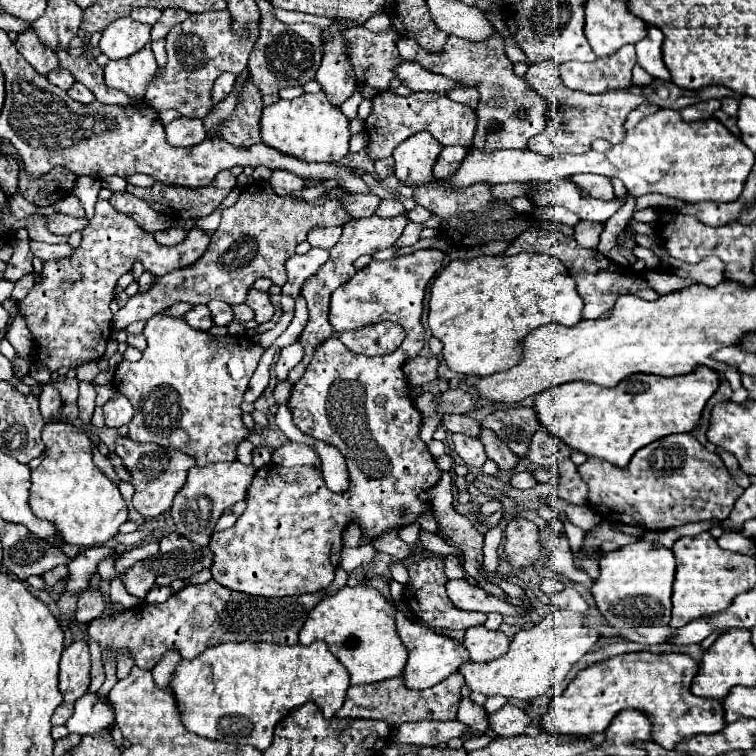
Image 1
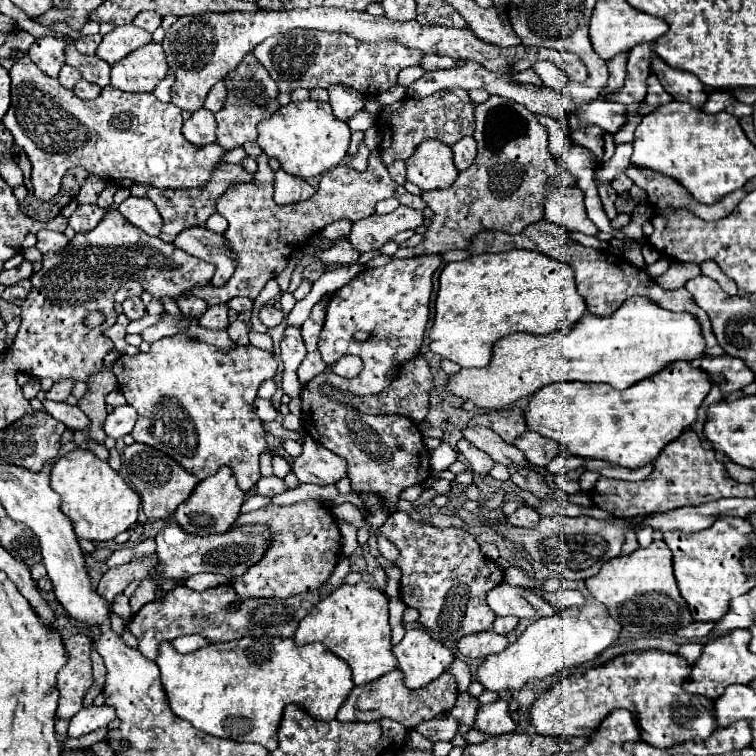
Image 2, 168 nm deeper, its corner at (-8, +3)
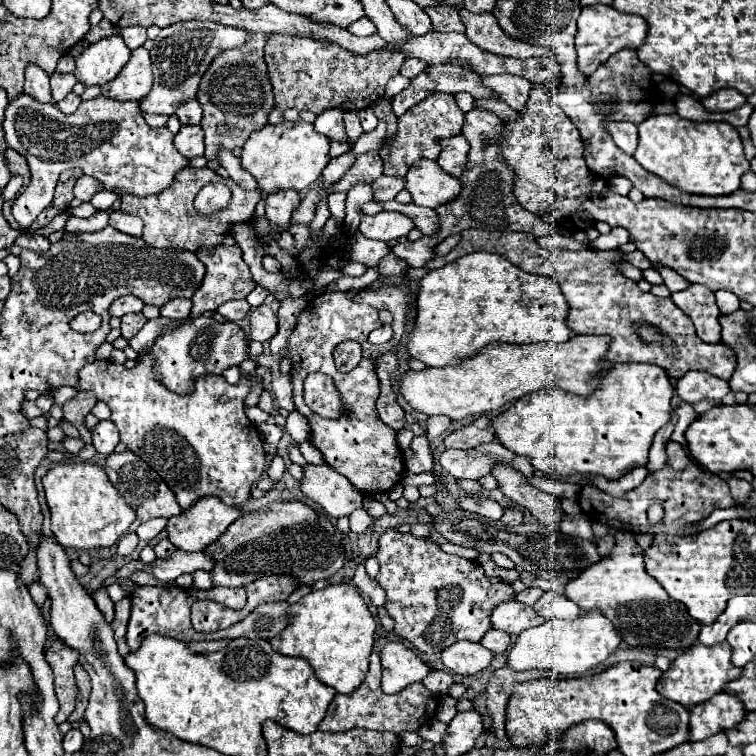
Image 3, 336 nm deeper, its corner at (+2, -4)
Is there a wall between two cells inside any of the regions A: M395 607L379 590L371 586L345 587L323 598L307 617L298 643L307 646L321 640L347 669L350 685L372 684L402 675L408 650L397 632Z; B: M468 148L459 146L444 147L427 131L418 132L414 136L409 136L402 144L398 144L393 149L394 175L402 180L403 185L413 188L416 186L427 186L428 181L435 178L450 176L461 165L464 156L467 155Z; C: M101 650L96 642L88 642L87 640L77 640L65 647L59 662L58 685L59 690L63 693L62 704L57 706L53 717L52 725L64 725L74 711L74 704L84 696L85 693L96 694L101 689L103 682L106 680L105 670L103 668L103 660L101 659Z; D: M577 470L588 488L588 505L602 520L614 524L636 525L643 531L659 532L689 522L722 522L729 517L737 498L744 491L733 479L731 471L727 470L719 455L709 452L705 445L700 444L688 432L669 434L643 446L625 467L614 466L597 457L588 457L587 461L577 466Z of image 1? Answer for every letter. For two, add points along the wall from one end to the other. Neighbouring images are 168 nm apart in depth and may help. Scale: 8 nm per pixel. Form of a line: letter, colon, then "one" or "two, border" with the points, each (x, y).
A: one
B: two, border (443, 146), (432, 165), (431, 170), (434, 176)
C: two, border (89, 642), (87, 644), (89, 652), (88, 692)
D: one

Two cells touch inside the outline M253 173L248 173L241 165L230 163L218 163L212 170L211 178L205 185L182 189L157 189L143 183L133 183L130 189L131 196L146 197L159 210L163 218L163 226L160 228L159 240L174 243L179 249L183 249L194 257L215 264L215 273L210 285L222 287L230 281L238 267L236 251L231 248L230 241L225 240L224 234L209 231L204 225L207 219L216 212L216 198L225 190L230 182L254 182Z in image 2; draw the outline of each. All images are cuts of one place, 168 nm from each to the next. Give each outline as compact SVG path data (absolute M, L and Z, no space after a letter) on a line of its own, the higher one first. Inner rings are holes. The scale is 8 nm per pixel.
M218 163L212 170L211 178L208 178L205 185L182 189L157 189L143 183L133 183L130 189L131 196L146 197L159 210L163 218L163 226L160 228L159 240L167 243L174 243L185 229L190 227L204 227L207 219L216 212L216 198L219 198L221 191L225 190L230 182L254 182L253 173L248 173L241 165L230 163Z
M205 226L190 227L190 229L183 230L179 233L178 237L174 239L174 245L194 257L215 264L215 273L210 282L210 285L215 287L222 287L227 281L230 281L238 267L236 251L231 248L230 241L225 240L224 234L220 235L219 233L209 231Z

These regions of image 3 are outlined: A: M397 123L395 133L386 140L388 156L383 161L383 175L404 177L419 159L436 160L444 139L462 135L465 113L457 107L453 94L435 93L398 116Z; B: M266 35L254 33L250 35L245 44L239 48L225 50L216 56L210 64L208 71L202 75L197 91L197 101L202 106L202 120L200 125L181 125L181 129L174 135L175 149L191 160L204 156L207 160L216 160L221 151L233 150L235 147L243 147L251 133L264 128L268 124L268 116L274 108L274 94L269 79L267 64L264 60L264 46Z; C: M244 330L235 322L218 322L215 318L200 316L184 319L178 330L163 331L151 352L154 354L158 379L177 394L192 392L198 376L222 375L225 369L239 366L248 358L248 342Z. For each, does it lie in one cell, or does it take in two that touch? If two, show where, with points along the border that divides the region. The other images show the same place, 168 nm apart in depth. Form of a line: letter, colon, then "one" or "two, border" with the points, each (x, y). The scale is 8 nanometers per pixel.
A: one
B: two, border (200, 124), (204, 134), (204, 154)
C: one

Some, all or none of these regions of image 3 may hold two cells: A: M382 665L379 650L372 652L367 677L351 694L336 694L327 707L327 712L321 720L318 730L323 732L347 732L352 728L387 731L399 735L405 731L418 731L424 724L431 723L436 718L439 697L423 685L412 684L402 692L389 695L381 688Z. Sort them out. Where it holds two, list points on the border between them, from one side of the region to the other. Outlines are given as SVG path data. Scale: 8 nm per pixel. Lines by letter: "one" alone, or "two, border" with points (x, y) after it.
A: one

